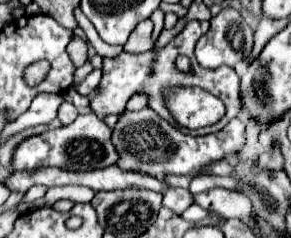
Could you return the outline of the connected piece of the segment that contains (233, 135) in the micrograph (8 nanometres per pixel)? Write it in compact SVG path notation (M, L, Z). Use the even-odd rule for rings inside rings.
M143 108L139 112L125 110L111 134L111 142L119 154L117 166L123 170L143 172L155 178L165 178L167 174L193 174L211 166L217 160L235 156L246 144L245 125L239 118L233 118L223 130L207 136L189 136L179 128L163 120L155 110Z

